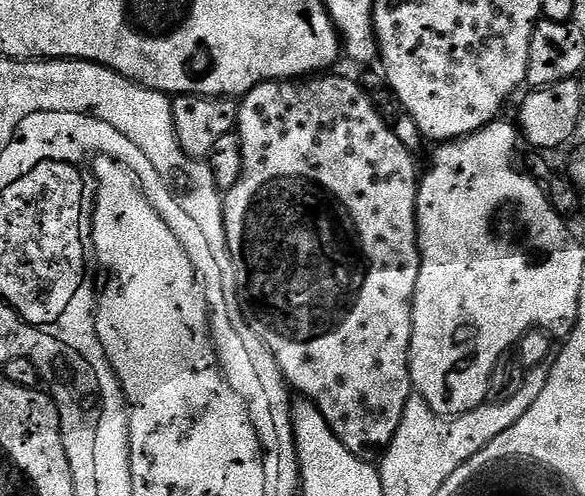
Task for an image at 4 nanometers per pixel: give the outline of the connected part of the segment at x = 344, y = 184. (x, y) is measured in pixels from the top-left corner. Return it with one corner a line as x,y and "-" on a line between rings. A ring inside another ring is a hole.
315,75
310,79
289,81
266,81
249,91
239,101
239,124
237,132
241,143
241,179
223,197
225,239
228,241
228,255
233,263
230,280
235,284
234,300
249,327
269,347
273,359
283,372
283,380
312,401
325,415
325,423
345,443
353,455
363,461
374,462
382,458
389,447
401,415
413,396
411,368
408,355
411,354
411,308
419,274
419,232
415,226
415,208
420,174
415,173
415,161
403,141
387,126
387,121
375,110
367,93
355,81
347,77

